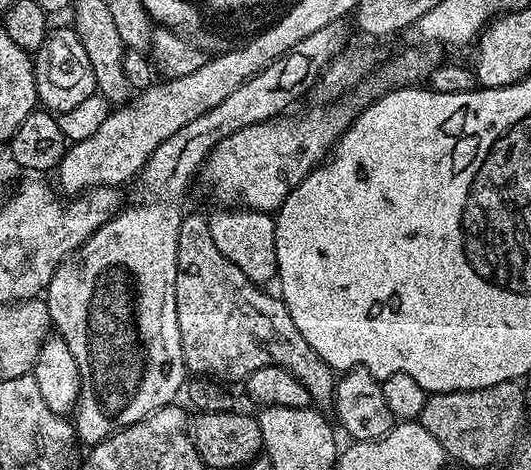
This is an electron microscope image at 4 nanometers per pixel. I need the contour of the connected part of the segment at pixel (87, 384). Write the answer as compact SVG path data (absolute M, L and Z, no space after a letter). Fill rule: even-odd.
M335 21L330 23L330 27L322 27L318 31L314 31L314 35L306 35L306 39L298 42L289 53L279 57L277 61L271 61L261 73L255 73L246 83L242 83L242 87L238 87L238 91L233 91L231 95L226 95L226 99L222 99L222 103L218 103L218 107L214 107L210 111L206 111L206 115L198 115L198 119L194 119L190 123L186 123L186 127L182 127L170 139L166 139L166 143L162 143L150 155L150 159L144 168L138 174L138 182L140 181L140 189L144 192L144 198L141 201L136 201L133 205L125 204L120 212L108 221L102 227L98 227L98 231L94 231L94 235L90 235L83 241L79 247L74 250L70 256L66 257L61 265L54 271L54 275L50 279L46 290L46 300L48 303L48 314L52 320L55 332L66 343L66 347L70 347L70 355L74 355L74 363L78 363L78 375L80 376L80 398L76 400L74 410L74 430L77 438L81 442L85 441L85 446L91 447L97 445L99 441L105 441L107 437L112 437L118 431L128 429L134 423L144 421L154 411L161 409L163 405L173 404L177 400L176 396L181 396L182 390L186 385L186 370L184 367L184 356L182 355L182 339L178 331L178 311L176 310L176 268L178 267L178 231L180 230L180 219L182 210L180 210L180 200L184 197L184 192L188 189L188 180L195 173L201 172L202 166L207 162L208 157L212 153L219 141L226 139L230 135L234 135L234 131L242 131L244 127L257 125L263 121L270 121L279 118L295 101L300 101L312 88L317 84L321 84L324 72L326 72L332 62L337 57L345 52L344 49L348 45L348 29L344 21Z

